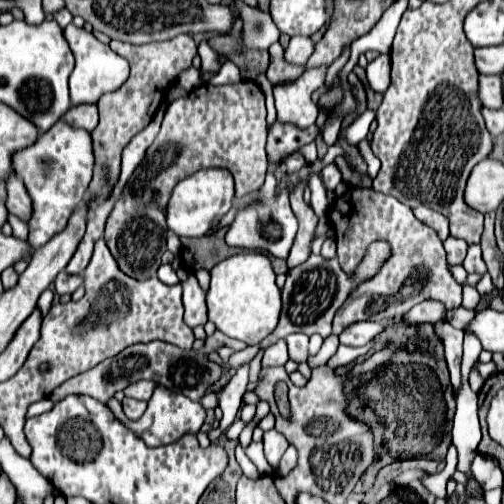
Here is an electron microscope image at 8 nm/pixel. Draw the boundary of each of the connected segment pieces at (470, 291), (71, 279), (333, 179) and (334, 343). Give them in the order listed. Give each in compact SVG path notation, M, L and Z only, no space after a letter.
M463 286L462 306L466 309L475 311L480 301L480 294L473 286Z
M61 271L53 283L53 291L57 295L65 295L65 293L73 293L81 285L83 285L81 275L67 275L65 271Z
M331 163L327 165L323 171L321 171L321 179L323 179L323 185L327 191L335 191L335 187L341 183L341 173L339 169Z
M329 335L329 337L323 341L319 353L317 353L315 357L309 357L309 361L307 361L309 367L315 369L315 367L319 367L319 365L325 365L325 363L337 353L337 347L339 347L339 339L337 339L335 335Z

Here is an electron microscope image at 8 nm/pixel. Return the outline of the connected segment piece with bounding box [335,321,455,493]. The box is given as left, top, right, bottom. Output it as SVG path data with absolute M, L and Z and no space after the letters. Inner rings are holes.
M391 321L391 325L379 337L375 337L374 342L374 346L368 353L346 366L335 369L335 373L339 377L345 377L356 364L367 360L386 343L397 345L395 355L391 357L391 363L387 363L387 367L379 369L369 379L363 375L361 379L354 378L344 383L344 391L349 394L349 401L356 397L357 408L363 409L363 411L371 409L373 419L375 419L375 421L371 421L367 417L365 421L373 429L377 459L355 485L355 491L360 493L370 489L380 469L393 463L393 461L413 459L413 457L443 461L449 445L451 445L451 427L453 427L453 415L455 415L455 395L453 395L453 387L449 383L444 347L433 333L432 323L424 323L415 329L411 329L407 325L401 325L401 323L397 325L397 321ZM413 335L421 335L423 339L431 341L433 353L417 353L417 351L409 353L405 349L405 345L407 345L409 337L413 337Z

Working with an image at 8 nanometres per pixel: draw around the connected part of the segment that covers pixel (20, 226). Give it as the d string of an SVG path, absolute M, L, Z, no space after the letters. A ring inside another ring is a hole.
M9 215L9 225L13 227L13 235L17 237L17 239L21 239L21 241L25 241L27 239L27 223L25 221L21 221L19 217L15 217L15 215Z

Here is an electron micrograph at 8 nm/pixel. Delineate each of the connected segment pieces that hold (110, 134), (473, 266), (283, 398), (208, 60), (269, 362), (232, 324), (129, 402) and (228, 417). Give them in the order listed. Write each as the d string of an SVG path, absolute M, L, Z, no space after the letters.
M179 35L169 41L157 41L157 43L147 43L147 45L111 41L111 49L119 53L121 57L127 57L131 65L131 75L127 83L123 83L121 89L103 95L97 103L101 119L99 119L97 129L91 133L93 149L95 149L95 175L85 195L91 207L95 207L101 199L105 199L111 187L117 183L123 147L131 141L131 137L135 137L141 129L147 127L157 107L165 101L165 95L175 81L175 75L187 69L191 65L191 59L197 55L197 45L191 39L191 35Z
M471 245L469 251L467 251L467 257L463 261L463 267L467 273L479 273L479 275L485 275L487 273L487 267L481 259L481 251L479 251L479 245Z
M277 383L275 388L275 400L280 413L284 417L289 416L289 403L288 403L288 387L282 383Z
M203 41L199 45L199 57L201 57L201 71L203 73L217 73L219 71L219 61L217 61L217 53L209 47L207 41Z
M279 339L279 343L271 345L265 349L263 355L263 367L277 367L277 365L285 365L289 361L289 353L287 353L287 343L285 339Z
M239 253L223 259L211 271L207 289L207 315L219 331L225 335L245 341L247 345L259 345L279 321L281 313L281 291L275 285L275 273L269 259L259 253Z
M125 397L125 399L121 401L121 405L123 405L123 413L125 413L127 419L131 419L131 421L139 419L139 417L143 415L143 411L147 409L147 403L145 403L145 401L135 401L135 399L129 399L129 397Z
M249 365L239 367L235 371L235 375L231 377L231 381L223 389L219 389L219 393L217 393L217 395L221 395L221 397L217 397L217 401L219 401L219 407L223 411L223 419L219 423L219 427L223 431L233 423L235 415L239 413L241 397L247 391L247 375L249 375Z

